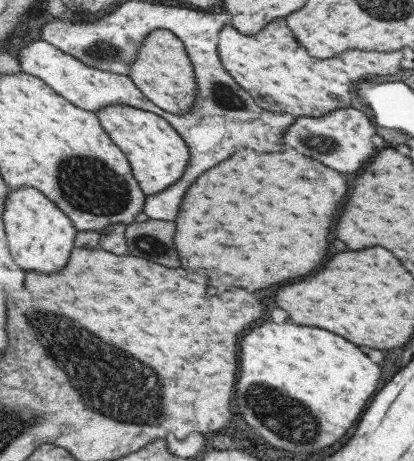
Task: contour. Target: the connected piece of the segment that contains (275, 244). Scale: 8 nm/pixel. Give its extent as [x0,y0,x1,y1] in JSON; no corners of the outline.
[173,149,345,289]

